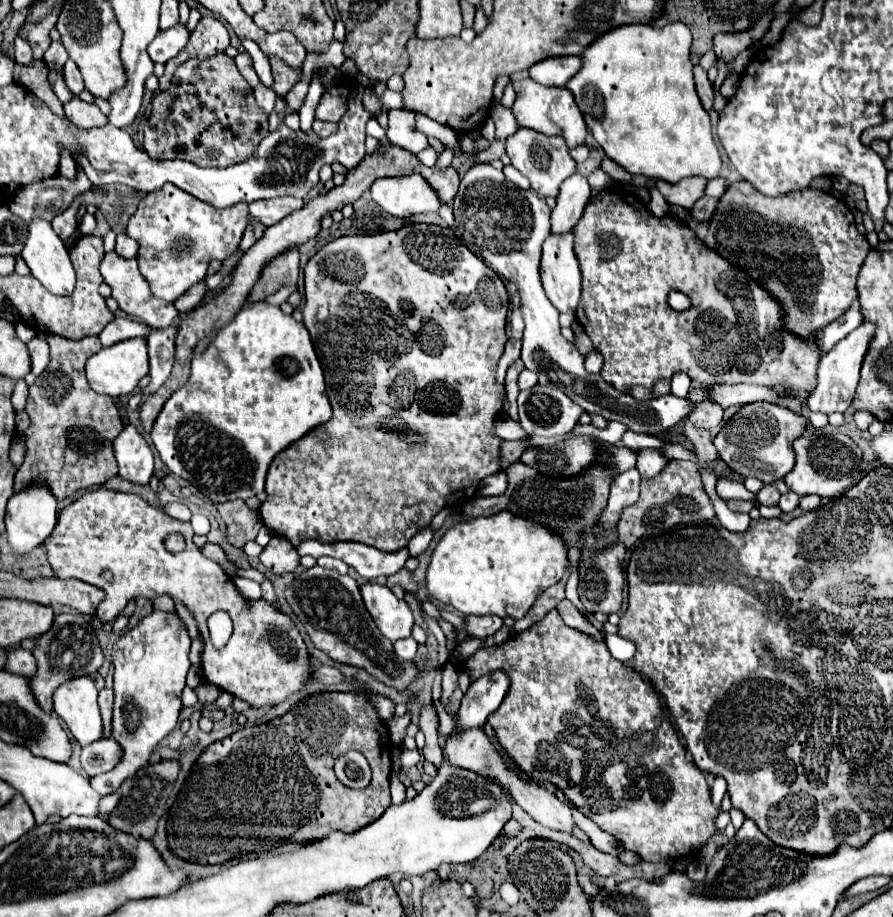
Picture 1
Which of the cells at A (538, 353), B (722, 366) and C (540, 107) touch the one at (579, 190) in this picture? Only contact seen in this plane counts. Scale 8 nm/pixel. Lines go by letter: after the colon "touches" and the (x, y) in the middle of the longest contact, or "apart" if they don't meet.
A: touches (550, 220)
B: touches (583, 212)
C: apart

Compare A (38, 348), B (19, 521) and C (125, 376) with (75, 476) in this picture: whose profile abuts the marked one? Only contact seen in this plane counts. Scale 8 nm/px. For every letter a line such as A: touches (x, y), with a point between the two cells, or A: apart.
A: touches (48, 359)
B: touches (42, 486)
C: touches (87, 380)

